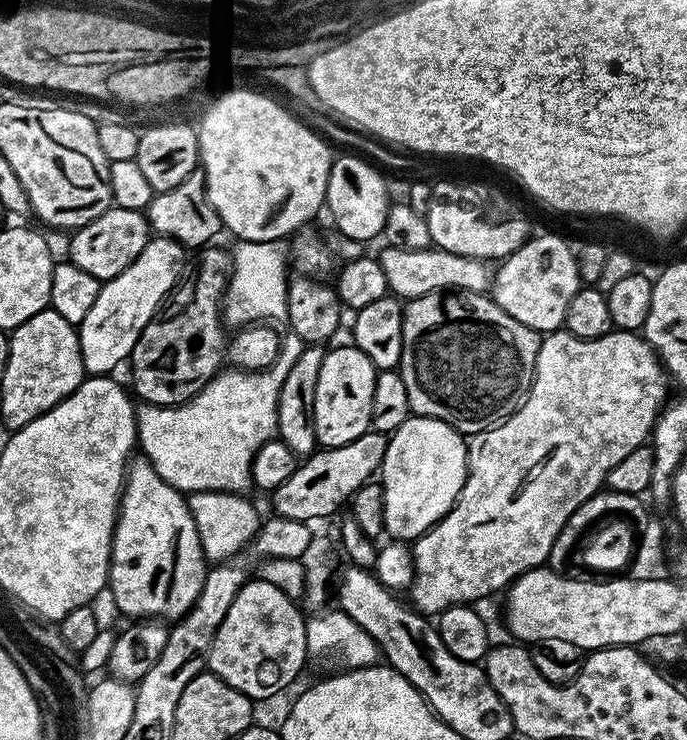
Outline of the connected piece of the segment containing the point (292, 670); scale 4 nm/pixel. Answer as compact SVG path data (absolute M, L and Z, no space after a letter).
M259 578L249 579L238 590L218 634L208 651L207 671L212 672L226 686L234 686L246 694L253 702L268 700L279 692L284 692L300 676L304 663L310 657L306 646L306 616L300 613L301 605L270 586L270 582Z

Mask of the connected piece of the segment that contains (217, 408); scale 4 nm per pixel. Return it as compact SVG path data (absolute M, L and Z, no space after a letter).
M291 334L281 335L280 352L276 360L268 368L258 372L247 370L221 370L216 377L199 392L195 398L185 404L136 404L136 439L143 459L152 463L154 470L170 486L179 492L235 492L247 493L253 487L252 463L258 450L268 440L277 435L278 426L278 394L282 390L282 382L286 382L286 374L290 374L290 366L298 362L305 350L305 343Z

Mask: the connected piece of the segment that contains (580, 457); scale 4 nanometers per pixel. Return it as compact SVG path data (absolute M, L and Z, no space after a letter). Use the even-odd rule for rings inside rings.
M567 330L547 333L540 341L534 378L528 388L528 395L524 397L524 403L493 428L488 428L485 432L477 432L467 441L468 477L458 494L455 506L429 532L419 536L411 545L413 558L413 580L410 587L411 607L421 614L439 614L448 608L472 606L477 603L475 600L484 600L487 596L494 595L495 592L503 593L512 581L517 580L522 573L529 572L531 568L547 565L550 550L554 546L558 534L562 534L562 526L566 526L566 522L570 522L570 514L574 514L574 510L578 510L578 506L582 506L582 502L586 502L595 492L601 491L605 487L610 470L614 470L614 466L618 466L618 462L622 462L622 458L626 458L626 454L645 447L646 441L651 437L652 427L656 425L656 419L669 403L668 384L670 385L670 377L664 371L660 357L643 335L613 330L607 332L602 338L583 340L570 334Z

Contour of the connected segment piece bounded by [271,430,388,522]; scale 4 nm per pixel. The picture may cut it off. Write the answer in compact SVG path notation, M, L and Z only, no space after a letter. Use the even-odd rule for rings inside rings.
M371 430L362 433L354 442L337 448L320 448L307 457L282 486L271 493L272 509L282 518L294 518L305 522L332 516L340 507L347 505L353 494L369 483L379 473L380 463L384 460L388 436L383 432Z

